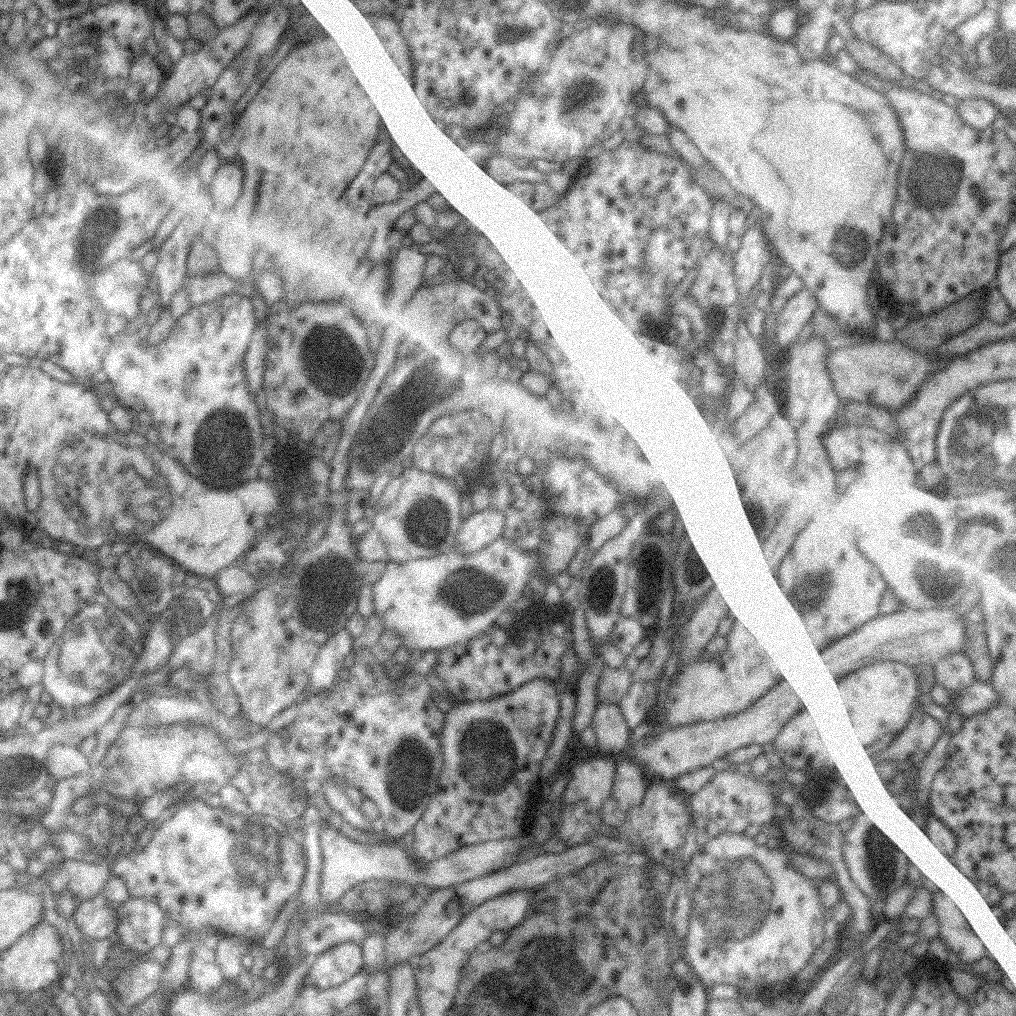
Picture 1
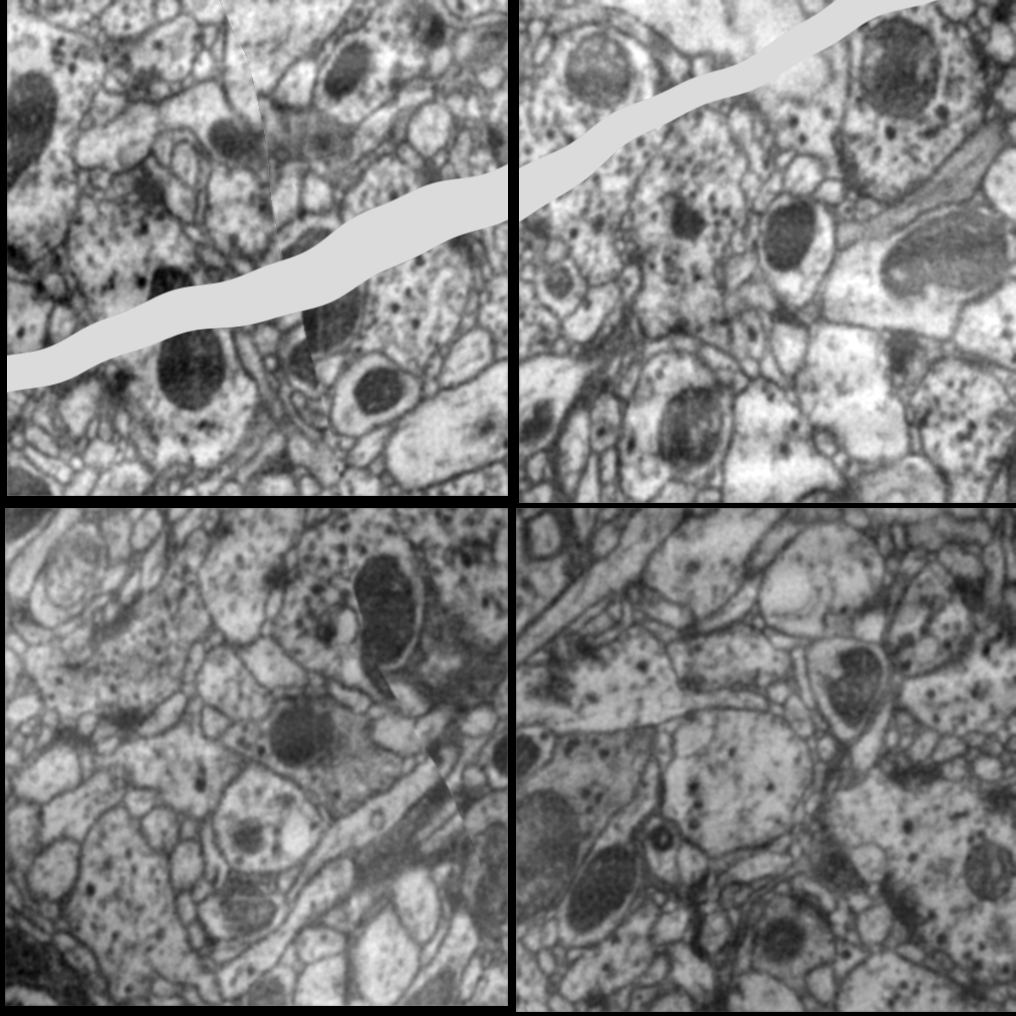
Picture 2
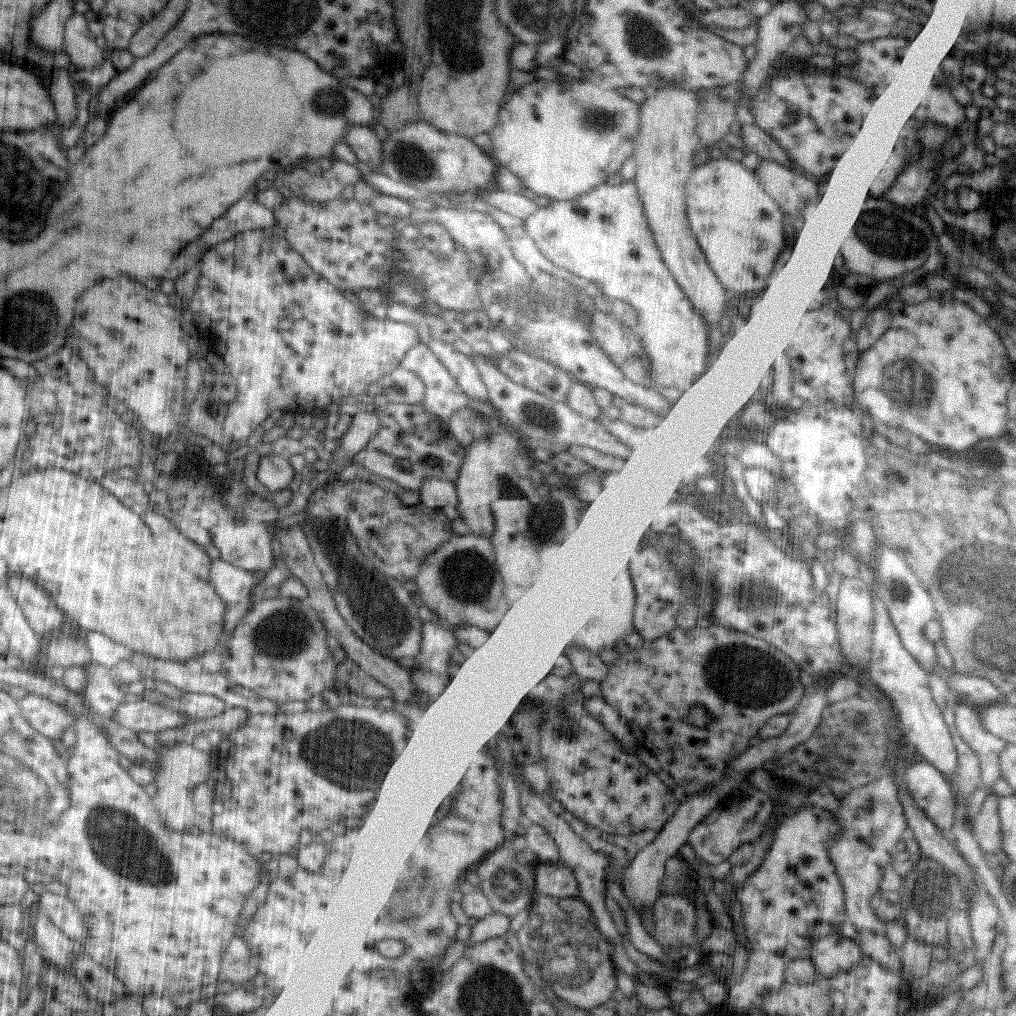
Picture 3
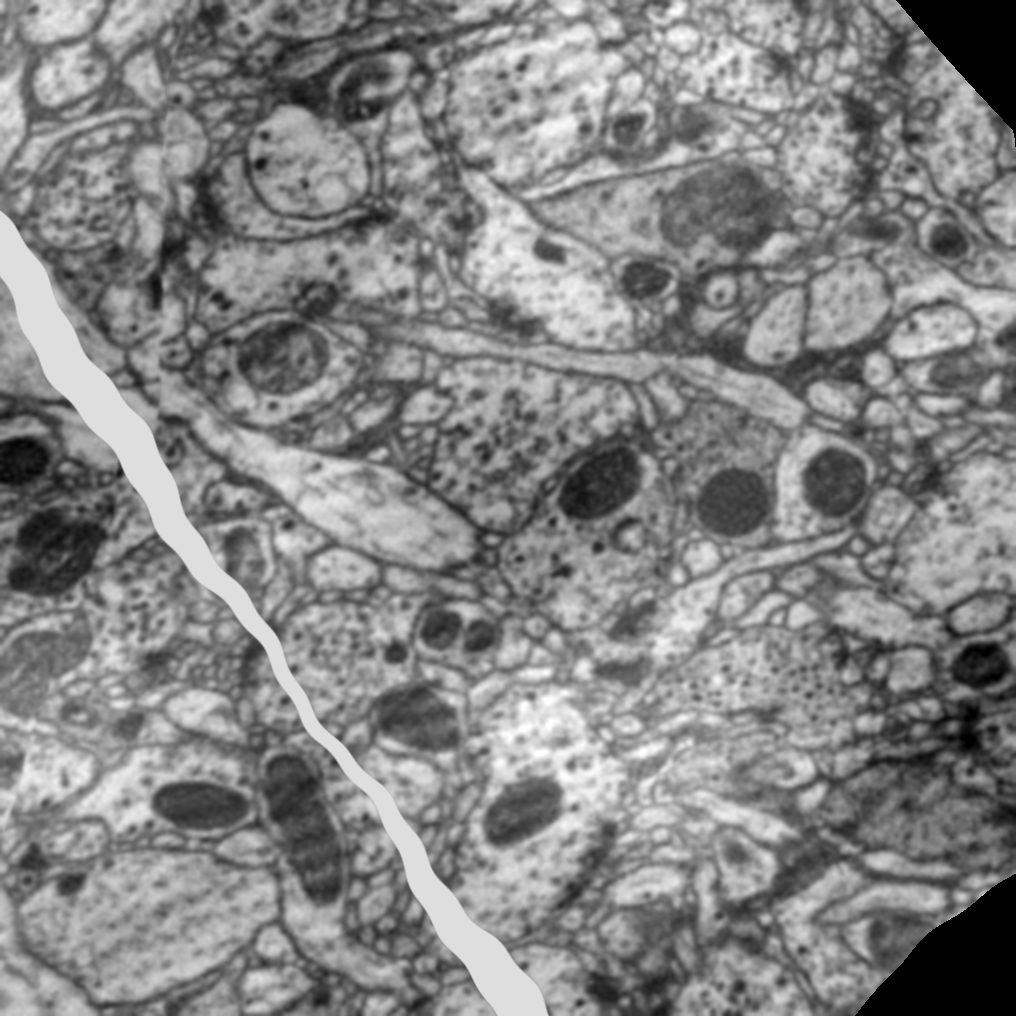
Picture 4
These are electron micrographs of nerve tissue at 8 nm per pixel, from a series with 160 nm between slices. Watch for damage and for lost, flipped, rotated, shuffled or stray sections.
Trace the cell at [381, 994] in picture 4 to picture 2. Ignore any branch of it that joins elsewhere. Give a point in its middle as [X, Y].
[105, 107]

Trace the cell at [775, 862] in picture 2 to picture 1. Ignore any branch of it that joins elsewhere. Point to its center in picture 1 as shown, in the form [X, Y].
[725, 1015]

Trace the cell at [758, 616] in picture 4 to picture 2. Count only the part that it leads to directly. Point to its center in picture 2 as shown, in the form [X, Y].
[190, 773]

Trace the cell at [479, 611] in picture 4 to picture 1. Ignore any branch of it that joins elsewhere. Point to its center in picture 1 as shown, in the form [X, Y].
[421, 515]

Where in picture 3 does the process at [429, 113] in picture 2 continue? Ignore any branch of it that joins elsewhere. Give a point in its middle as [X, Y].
[277, 473]

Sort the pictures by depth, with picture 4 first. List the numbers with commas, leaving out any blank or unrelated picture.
4, 2, 3, 1

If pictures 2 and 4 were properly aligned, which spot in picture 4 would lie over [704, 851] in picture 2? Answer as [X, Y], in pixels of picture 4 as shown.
[618, 76]

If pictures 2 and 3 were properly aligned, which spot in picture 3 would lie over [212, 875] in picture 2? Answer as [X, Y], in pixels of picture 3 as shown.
[886, 897]

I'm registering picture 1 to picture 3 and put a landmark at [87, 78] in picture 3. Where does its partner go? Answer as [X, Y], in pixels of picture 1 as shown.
[824, 8]

